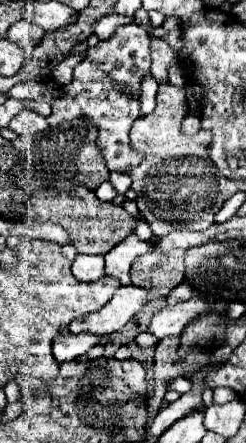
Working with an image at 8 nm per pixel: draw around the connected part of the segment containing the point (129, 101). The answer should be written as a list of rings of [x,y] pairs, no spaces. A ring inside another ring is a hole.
[[[139,24],[119,26],[107,40],[99,40],[97,46],[89,48],[83,62],[73,70],[73,80],[65,84],[63,96],[51,102],[51,116],[47,118],[49,126],[59,126],[61,122],[87,118],[93,126],[97,126],[97,148],[105,158],[105,164],[111,172],[125,174],[129,168],[135,168],[141,162],[143,154],[131,148],[129,130],[131,124],[141,118],[139,108],[139,90],[143,78],[151,72],[151,56],[149,56],[149,34]],[[119,86],[129,86],[133,94],[119,92]]]

